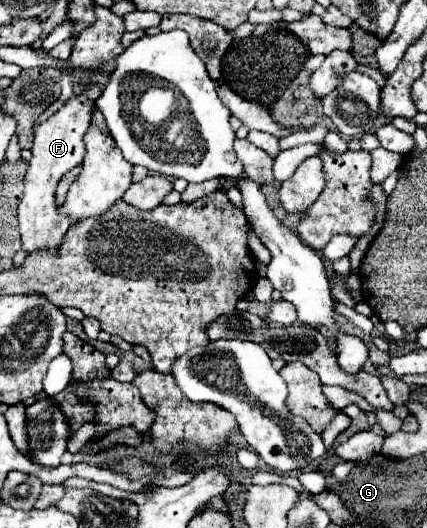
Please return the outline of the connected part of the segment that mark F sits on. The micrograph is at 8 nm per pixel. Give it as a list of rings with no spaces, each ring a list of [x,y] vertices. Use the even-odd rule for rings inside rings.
[[[91,85],[91,89],[83,89],[83,93],[67,99],[59,111],[55,111],[47,121],[39,123],[35,127],[35,143],[33,143],[33,157],[29,161],[29,169],[25,175],[25,193],[19,203],[19,231],[21,231],[21,243],[23,251],[27,255],[37,253],[37,251],[49,251],[55,253],[59,245],[63,243],[63,237],[67,229],[71,227],[71,219],[67,215],[59,213],[59,203],[55,201],[55,189],[61,177],[81,165],[83,153],[85,153],[85,143],[83,143],[83,133],[91,125],[91,113],[95,107],[97,97],[101,95],[103,87],[101,85]]]

